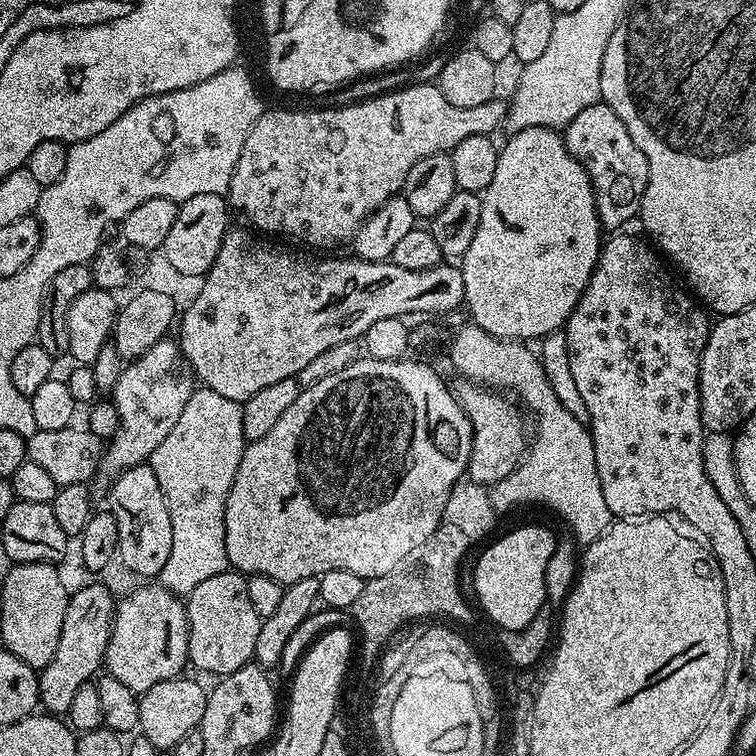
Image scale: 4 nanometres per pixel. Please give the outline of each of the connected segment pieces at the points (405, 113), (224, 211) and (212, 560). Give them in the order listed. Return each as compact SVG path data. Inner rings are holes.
M415 82L398 88L394 92L387 92L369 100L361 100L358 104L347 104L345 108L323 107L317 112L295 112L292 108L276 108L273 112L265 111L261 114L246 134L246 142L242 142L242 154L238 154L238 166L234 166L234 174L230 178L230 186L226 193L231 207L235 211L237 208L249 220L247 223L253 229L264 234L277 232L278 235L289 236L292 240L301 240L312 248L332 248L335 244L344 243L347 245L356 231L363 226L364 221L403 189L406 174L410 174L410 168L414 166L414 162L418 162L418 158L426 158L430 154L439 152L451 153L452 148L458 146L458 142L463 142L471 136L492 136L495 128L499 124L503 125L508 115L508 104L500 101L500 98L482 102L482 106L454 106L454 102L450 102L435 83L415 84Z
M194 194L194 198L179 201L179 206L178 218L174 218L170 234L166 234L162 255L178 275L203 278L214 266L214 258L218 258L222 238L228 233L230 204L224 196L218 194Z
M200 386L186 402L178 422L174 422L174 430L154 450L150 467L166 498L172 531L170 558L166 558L158 582L181 598L187 597L194 586L206 582L206 578L229 571L226 498L230 486L234 486L234 474L238 474L245 447L241 401L222 398L222 394Z

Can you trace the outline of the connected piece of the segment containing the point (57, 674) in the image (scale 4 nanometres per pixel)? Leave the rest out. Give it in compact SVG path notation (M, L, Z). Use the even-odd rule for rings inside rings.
M88 584L69 595L66 618L62 618L62 634L58 637L58 650L54 650L54 658L50 658L48 665L38 672L40 704L48 707L45 709L49 713L67 714L70 702L74 702L74 694L78 694L78 686L89 683L101 671L117 603L117 597L112 597L111 590L104 584Z

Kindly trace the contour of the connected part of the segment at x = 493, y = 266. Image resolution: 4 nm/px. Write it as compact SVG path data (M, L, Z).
M523 128L521 132L512 132L509 140L502 144L498 166L494 169L494 179L490 186L480 196L480 217L478 218L478 230L474 230L474 242L470 242L470 250L459 261L458 267L464 283L464 304L470 315L471 323L476 324L486 334L496 336L500 340L519 340L521 342L539 341L551 332L558 332L568 323L574 306L578 306L578 298L586 290L590 278L596 269L596 263L600 257L600 245L602 243L602 225L596 213L596 195L592 189L592 183L587 170L568 153L564 145L563 135L551 128Z

